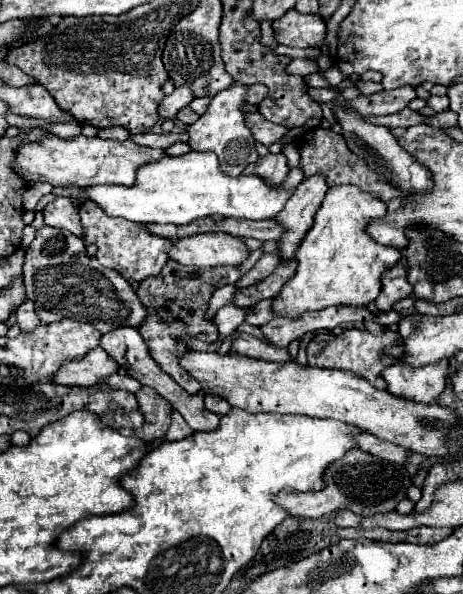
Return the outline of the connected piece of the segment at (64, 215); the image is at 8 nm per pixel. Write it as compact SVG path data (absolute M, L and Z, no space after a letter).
M56 196L44 210L44 222L48 226L56 226L56 228L66 228L70 232L74 232L76 236L82 236L82 226L78 220L78 210L74 208L74 204L70 202L70 198L60 198Z

